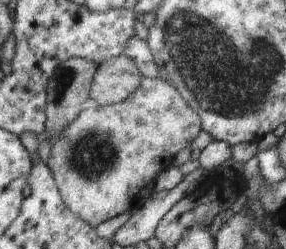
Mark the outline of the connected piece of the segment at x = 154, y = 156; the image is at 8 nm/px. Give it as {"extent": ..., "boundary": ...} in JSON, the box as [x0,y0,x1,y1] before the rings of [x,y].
{"extent":[47,76,202,229],"boundary":[[[141,76],[141,82],[139,82],[139,88],[135,92],[129,94],[129,98],[125,98],[123,102],[117,102],[114,104],[100,105],[95,109],[83,110],[79,116],[75,118],[74,122],[71,122],[69,126],[65,126],[63,134],[55,138],[55,142],[51,142],[50,157],[47,161],[47,168],[52,174],[52,178],[55,180],[57,190],[61,196],[63,203],[67,206],[68,210],[71,210],[72,214],[75,214],[79,219],[82,219],[86,224],[89,224],[93,229],[99,226],[102,222],[115,218],[124,212],[139,209],[145,205],[145,202],[151,197],[151,193],[154,191],[155,180],[161,172],[168,170],[176,157],[178,152],[189,148],[192,142],[197,138],[199,132],[202,130],[202,123],[199,114],[196,114],[191,106],[187,105],[187,102],[181,97],[181,94],[163,78],[150,78],[149,76]]]}

